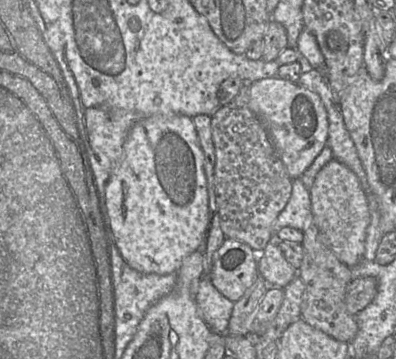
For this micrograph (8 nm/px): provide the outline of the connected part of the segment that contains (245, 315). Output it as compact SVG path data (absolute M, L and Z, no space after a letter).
M259 273L255 282L246 290L244 295L234 302L228 330L225 334L249 336L257 309L268 288L269 285Z

